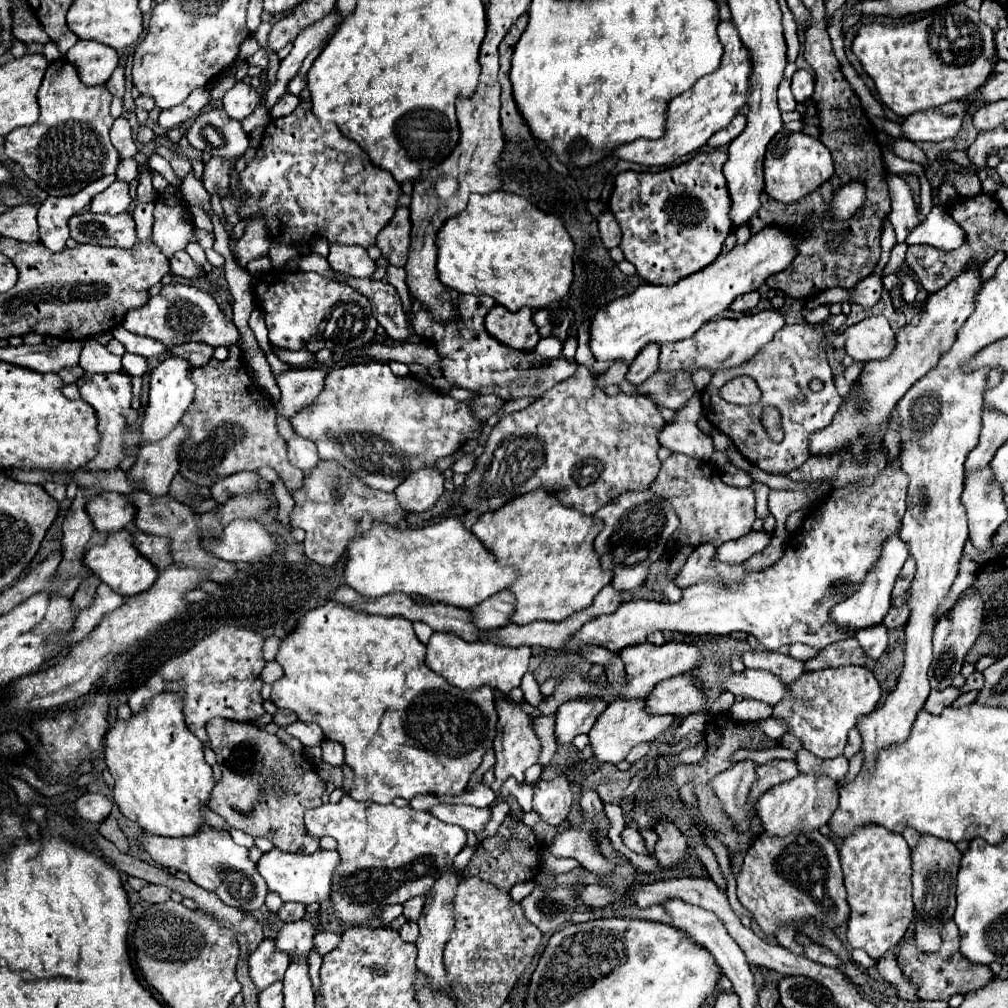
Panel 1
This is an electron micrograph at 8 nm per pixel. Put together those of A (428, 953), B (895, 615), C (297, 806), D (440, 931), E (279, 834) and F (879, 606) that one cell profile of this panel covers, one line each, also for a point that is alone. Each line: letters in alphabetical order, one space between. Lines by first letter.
A D
B
C E
F

